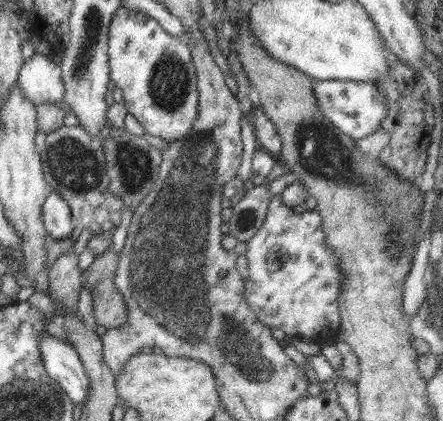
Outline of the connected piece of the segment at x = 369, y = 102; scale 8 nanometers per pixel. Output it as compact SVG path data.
M314 80L313 92L323 119L331 121L332 125L354 140L378 131L389 110L387 97L372 81Z

